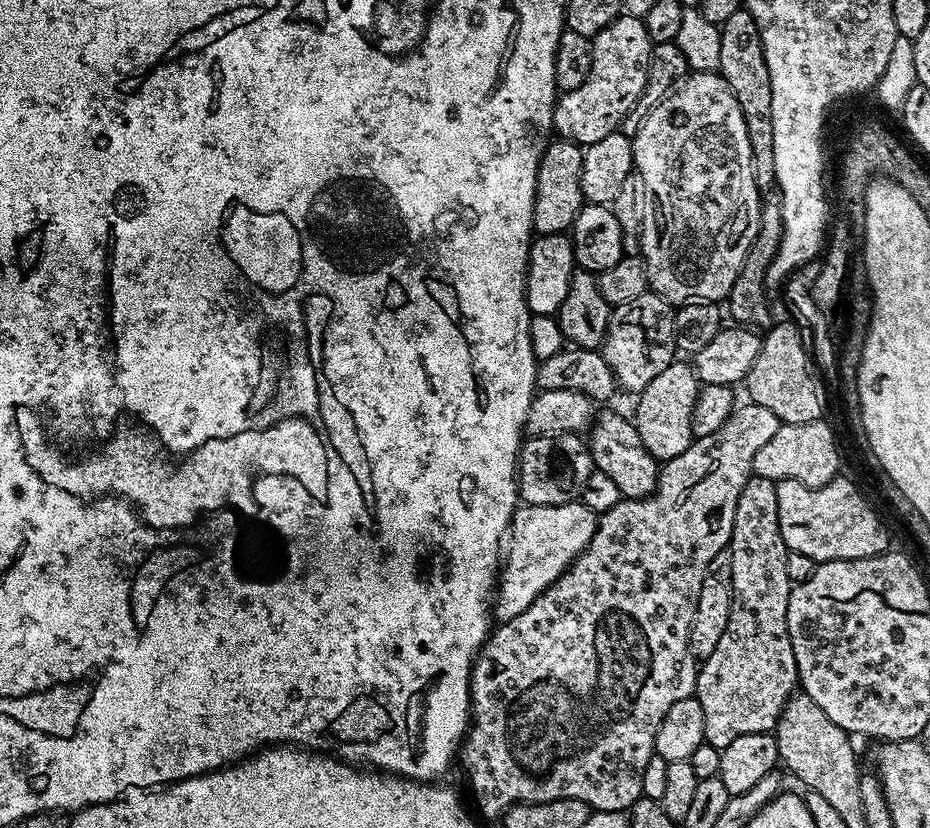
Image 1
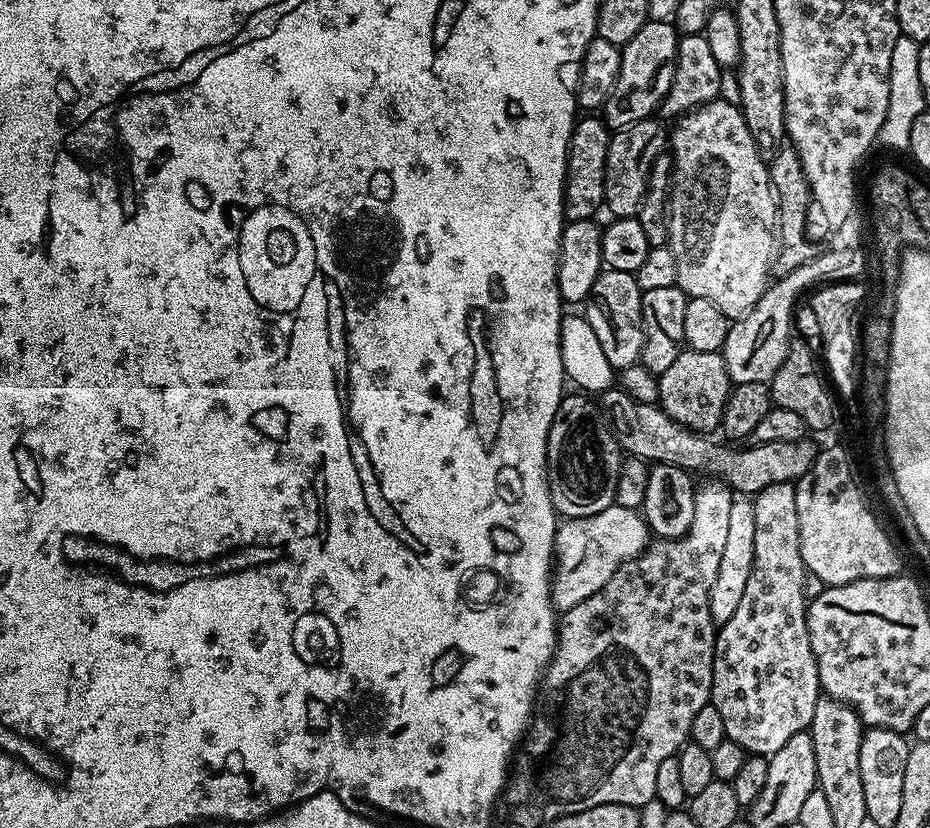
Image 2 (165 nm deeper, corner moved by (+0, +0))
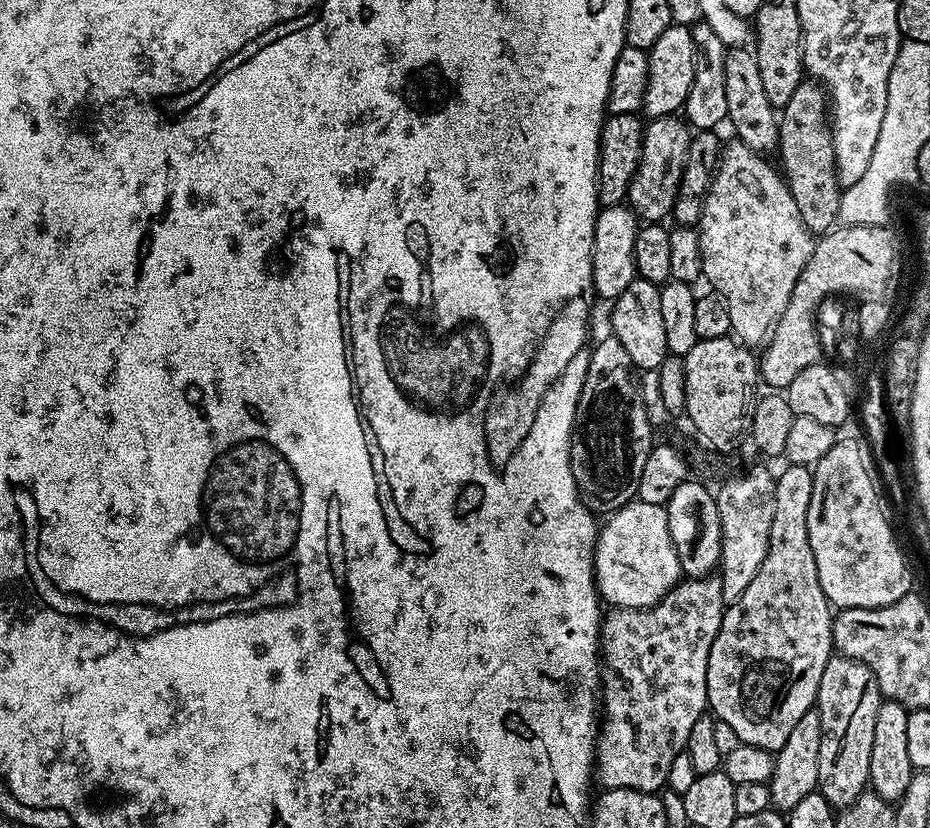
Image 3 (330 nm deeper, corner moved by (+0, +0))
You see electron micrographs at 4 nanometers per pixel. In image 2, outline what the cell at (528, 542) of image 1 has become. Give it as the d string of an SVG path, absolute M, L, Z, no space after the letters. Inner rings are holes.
M614 503L606 510L598 514L589 516L573 516L565 519L556 529L556 547L554 549L554 567L551 569L550 583L552 585L552 606L557 613L563 614L569 612L578 602L590 598L610 578L627 560L633 560L639 556L650 543L650 529L648 521L635 508L627 508L621 504Z

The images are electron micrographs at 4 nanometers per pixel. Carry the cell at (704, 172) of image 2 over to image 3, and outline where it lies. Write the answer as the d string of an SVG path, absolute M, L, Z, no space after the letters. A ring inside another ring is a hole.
M732 138L728 144L723 145L720 154L720 163L714 169L712 184L708 187L708 192L704 196L704 209L700 211L700 223L698 231L700 233L700 267L703 279L709 280L711 287L724 297L726 306L730 310L730 322L735 339L745 346L760 346L767 341L771 331L776 327L777 320L786 310L786 302L790 302L790 294L794 294L794 282L798 282L798 274L806 266L806 262L812 256L814 247L813 233L802 222L802 214L798 214L798 206L794 206L794 198L790 194L787 184L784 183L783 175L775 167L767 164L765 157L759 152L755 152L750 146L746 146L741 140Z

